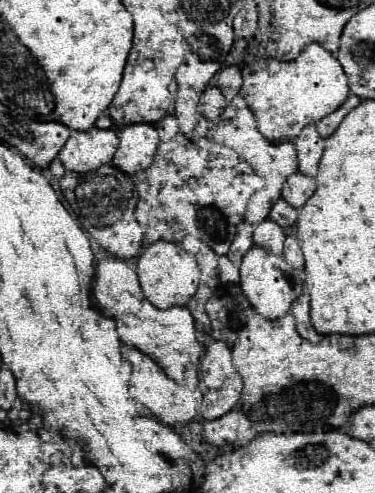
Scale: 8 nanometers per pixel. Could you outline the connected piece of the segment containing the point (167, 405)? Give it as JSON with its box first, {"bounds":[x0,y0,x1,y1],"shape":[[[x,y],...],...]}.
{"bounds":[123,348,198,424],"shape":[[[128,348],[126,358],[123,360],[132,366],[132,382],[130,382],[130,396],[146,406],[160,422],[164,424],[182,424],[182,422],[190,422],[194,416],[196,416],[196,410],[198,410],[198,402],[196,402],[196,394],[190,390],[190,388],[184,388],[184,386],[178,386],[174,384],[158,366],[156,362],[136,350],[136,348]]]}

